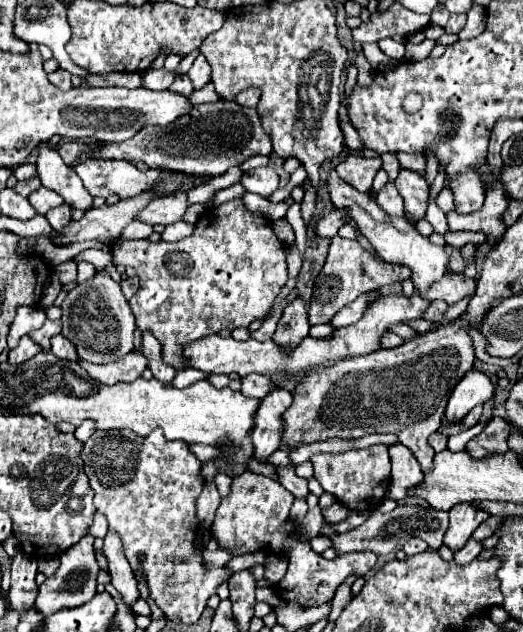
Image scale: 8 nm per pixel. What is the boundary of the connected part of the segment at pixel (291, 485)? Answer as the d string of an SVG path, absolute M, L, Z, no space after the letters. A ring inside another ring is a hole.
M278 467L278 475L280 475L280 483L298 499L306 499L308 497L308 481L300 479L294 473L294 467Z

